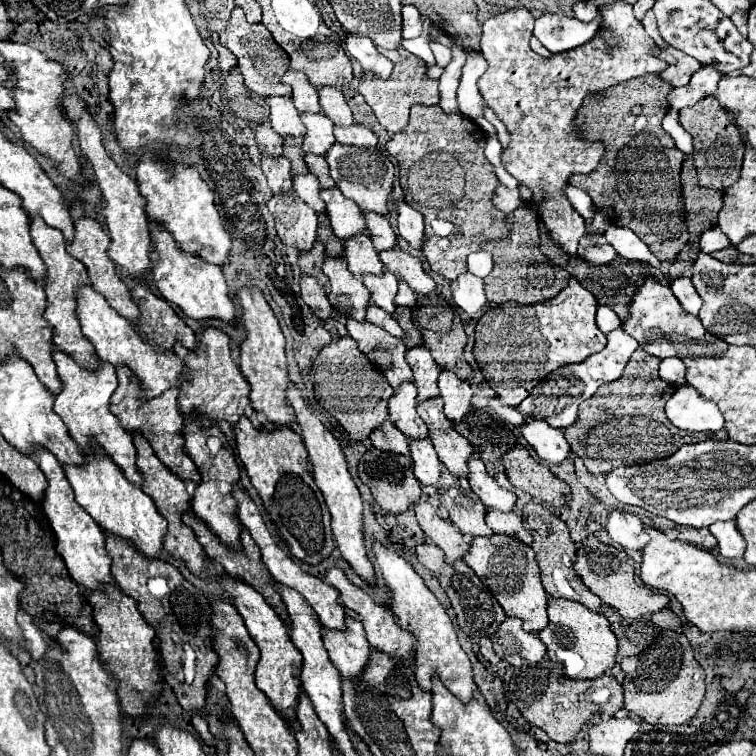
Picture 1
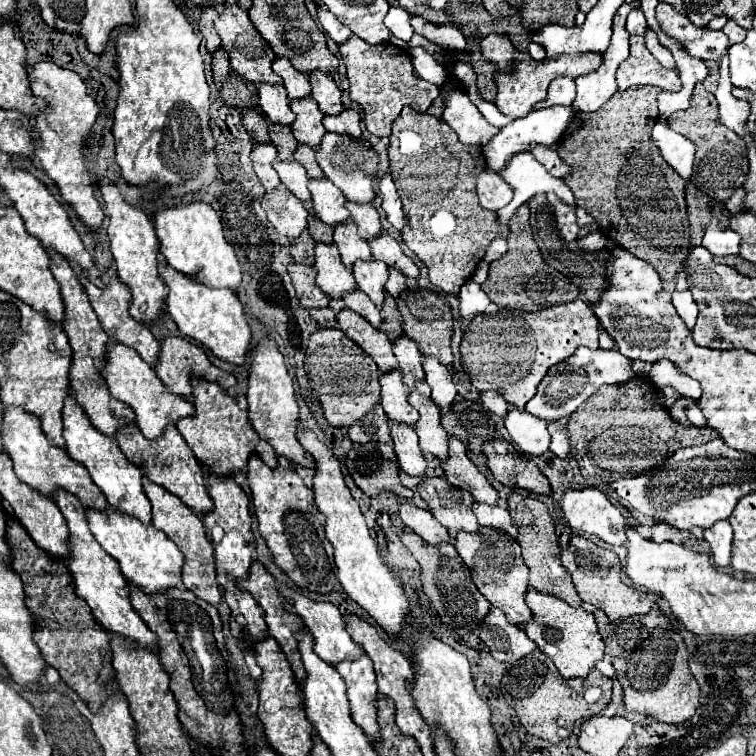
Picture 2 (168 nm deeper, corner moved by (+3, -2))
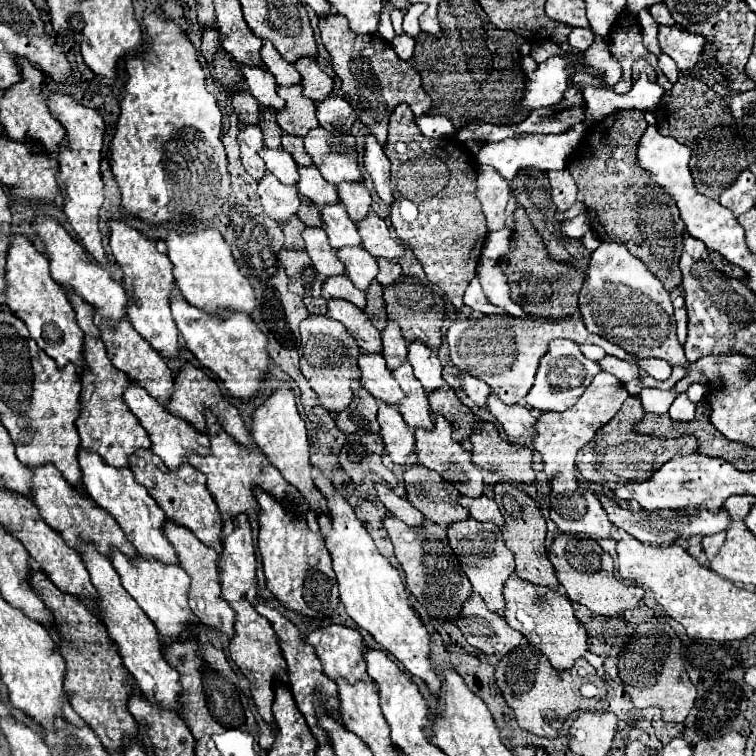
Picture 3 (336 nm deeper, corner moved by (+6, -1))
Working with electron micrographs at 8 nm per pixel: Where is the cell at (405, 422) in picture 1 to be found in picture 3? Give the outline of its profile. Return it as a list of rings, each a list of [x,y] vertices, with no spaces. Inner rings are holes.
[[[361,352],[357,364],[361,370],[361,384],[371,396],[375,396],[375,400],[387,404],[399,404],[401,398],[405,398],[405,394],[399,390],[399,384],[391,376],[391,370],[387,368],[385,358],[381,354]]]

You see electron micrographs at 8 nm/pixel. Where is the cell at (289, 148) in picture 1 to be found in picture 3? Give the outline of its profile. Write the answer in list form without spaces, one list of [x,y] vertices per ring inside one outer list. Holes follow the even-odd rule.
[[[265,106],[261,112],[263,114],[261,114],[261,120],[259,120],[259,126],[263,130],[263,142],[265,142],[267,148],[279,148],[283,130],[275,122],[275,108]]]

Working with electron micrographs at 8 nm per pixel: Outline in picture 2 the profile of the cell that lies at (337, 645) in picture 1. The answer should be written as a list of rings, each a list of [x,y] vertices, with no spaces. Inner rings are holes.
[[[362,653],[354,661],[344,659],[344,661],[336,663],[334,669],[346,681],[354,723],[362,727],[362,731],[366,733],[366,737],[370,741],[378,741],[380,729],[376,723],[376,707],[374,707],[374,699],[378,695],[378,685],[376,685],[372,659],[368,659],[368,655]]]

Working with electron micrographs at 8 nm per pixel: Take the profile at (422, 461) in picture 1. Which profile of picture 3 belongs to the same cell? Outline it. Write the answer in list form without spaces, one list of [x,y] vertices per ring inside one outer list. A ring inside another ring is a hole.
[[[379,402],[377,418],[379,418],[379,436],[383,438],[389,456],[393,458],[395,464],[405,466],[407,456],[413,452],[415,446],[413,430],[409,430],[397,406],[389,406],[387,402]]]

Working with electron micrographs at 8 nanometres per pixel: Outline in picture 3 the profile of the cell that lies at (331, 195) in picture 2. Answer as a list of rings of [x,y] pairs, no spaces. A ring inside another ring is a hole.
[[[311,164],[311,166],[301,166],[299,168],[299,182],[297,188],[303,196],[307,196],[313,204],[327,206],[327,204],[335,204],[339,202],[337,196],[337,188],[329,182],[325,182],[325,178],[321,178],[319,170]]]

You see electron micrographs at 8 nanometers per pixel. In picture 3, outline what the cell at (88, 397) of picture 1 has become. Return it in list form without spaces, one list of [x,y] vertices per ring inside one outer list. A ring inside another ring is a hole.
[[[83,448],[79,450],[79,464],[81,464],[83,484],[87,494],[97,506],[101,506],[105,512],[109,512],[117,520],[117,524],[121,526],[125,536],[133,542],[137,552],[145,558],[157,558],[159,562],[165,562],[165,564],[179,564],[173,544],[163,534],[165,514],[157,506],[157,502],[149,496],[145,486],[135,482],[133,472],[129,468],[121,470],[121,468],[107,466],[101,458],[97,458],[97,454],[93,452],[89,454],[89,450],[83,450]]]

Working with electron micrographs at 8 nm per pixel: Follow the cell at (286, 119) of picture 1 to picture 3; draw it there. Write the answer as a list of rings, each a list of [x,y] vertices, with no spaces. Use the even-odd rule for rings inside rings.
[[[241,66],[241,68],[243,68],[243,76],[247,80],[247,86],[259,104],[271,106],[275,110],[285,106],[285,102],[277,94],[277,84],[275,84],[273,74],[269,74],[269,70],[257,68],[257,66]]]

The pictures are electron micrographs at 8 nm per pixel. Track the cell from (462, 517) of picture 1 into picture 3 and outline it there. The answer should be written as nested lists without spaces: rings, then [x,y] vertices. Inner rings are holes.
[[[413,464],[405,470],[405,496],[407,500],[431,522],[447,528],[453,522],[469,518],[469,512],[457,502],[459,492],[453,484],[445,482],[437,472]]]

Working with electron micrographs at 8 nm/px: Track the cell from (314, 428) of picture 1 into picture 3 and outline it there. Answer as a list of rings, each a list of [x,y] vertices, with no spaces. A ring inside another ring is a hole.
[[[313,468],[313,480],[319,492],[325,496],[329,508],[327,514],[319,516],[319,528],[325,546],[333,558],[333,570],[339,582],[341,604],[359,628],[367,630],[383,650],[387,650],[391,656],[395,656],[395,660],[399,660],[405,666],[409,674],[421,678],[427,684],[429,692],[437,698],[441,690],[441,680],[435,674],[429,656],[431,636],[421,618],[415,614],[405,594],[405,586],[401,582],[399,572],[389,564],[389,560],[383,554],[379,554],[375,542],[371,540],[365,526],[357,520],[349,502],[335,492],[329,478],[319,468]]]

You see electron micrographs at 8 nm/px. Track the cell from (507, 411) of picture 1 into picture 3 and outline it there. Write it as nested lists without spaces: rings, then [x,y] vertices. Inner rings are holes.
[[[461,372],[461,380],[463,380],[463,392],[465,392],[475,404],[485,406],[491,388],[489,388],[485,382],[481,382],[479,378],[475,378],[475,376],[471,376],[471,374],[465,374],[465,372]]]

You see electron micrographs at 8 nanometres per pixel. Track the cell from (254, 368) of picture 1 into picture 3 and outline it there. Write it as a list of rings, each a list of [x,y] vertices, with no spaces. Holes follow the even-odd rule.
[[[281,388],[275,394],[271,394],[263,406],[259,406],[253,414],[253,426],[251,426],[251,436],[257,444],[257,448],[281,470],[281,476],[293,484],[299,494],[309,502],[309,508],[319,516],[327,510],[325,498],[321,498],[321,492],[317,490],[313,478],[311,478],[311,462],[309,462],[309,440],[307,440],[307,430],[305,422],[297,412],[295,406],[295,396],[289,388]]]

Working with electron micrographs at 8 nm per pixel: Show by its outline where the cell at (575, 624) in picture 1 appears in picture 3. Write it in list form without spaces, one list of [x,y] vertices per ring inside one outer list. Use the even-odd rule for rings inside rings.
[[[511,574],[509,580],[505,580],[503,586],[505,596],[505,612],[503,618],[507,624],[515,630],[519,630],[529,644],[539,648],[557,670],[567,670],[573,666],[577,658],[581,658],[587,652],[587,634],[583,624],[575,618],[573,606],[565,592],[551,590],[545,586],[537,586],[531,582],[525,582],[517,574]]]

